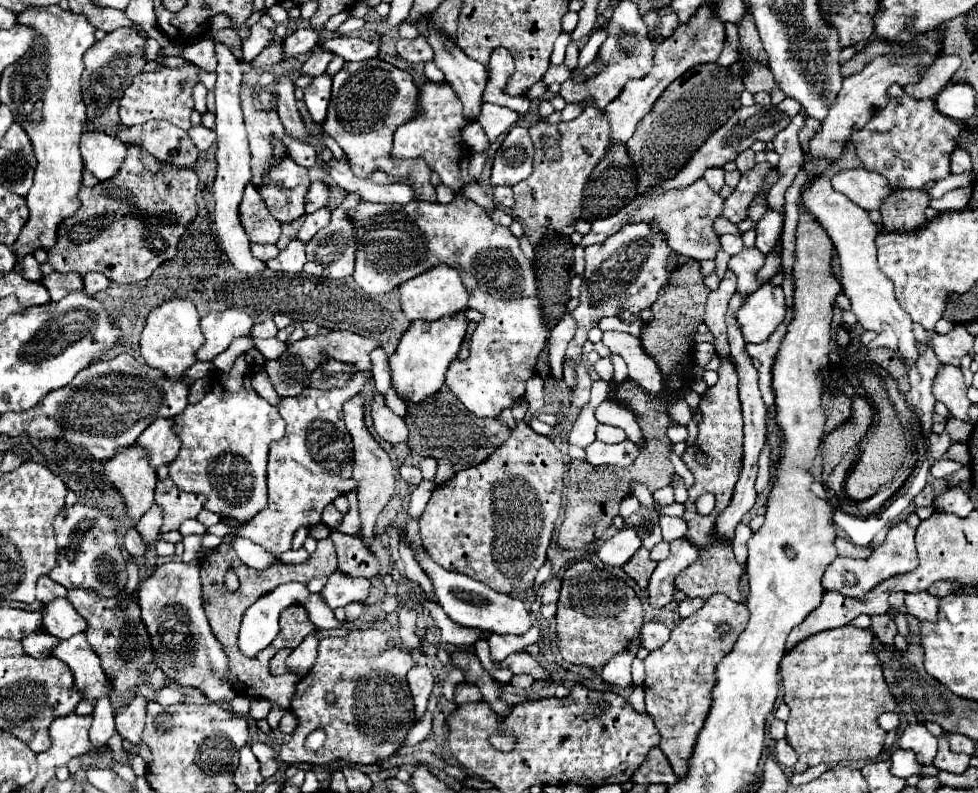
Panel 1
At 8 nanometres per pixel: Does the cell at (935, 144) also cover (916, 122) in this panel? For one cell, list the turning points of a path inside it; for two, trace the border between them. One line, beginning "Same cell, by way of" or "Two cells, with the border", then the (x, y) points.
Same cell, by way of (925, 118)

